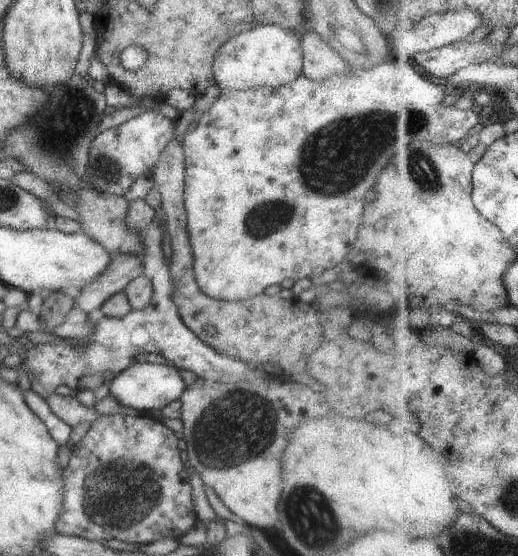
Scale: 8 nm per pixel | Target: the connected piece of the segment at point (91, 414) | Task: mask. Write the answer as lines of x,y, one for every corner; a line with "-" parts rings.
51,393
43,399
46,401
51,413
70,427
79,422
91,423
99,416
93,407
85,407
71,396

